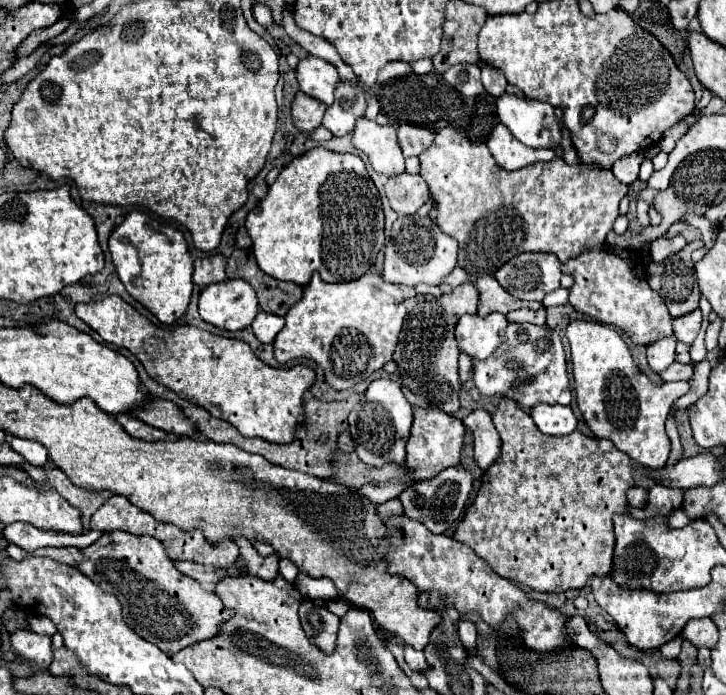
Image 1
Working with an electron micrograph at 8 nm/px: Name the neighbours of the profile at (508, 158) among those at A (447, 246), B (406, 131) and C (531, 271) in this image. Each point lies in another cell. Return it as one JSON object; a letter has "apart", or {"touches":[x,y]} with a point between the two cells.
{"A":"apart","B":"apart","C":"apart"}

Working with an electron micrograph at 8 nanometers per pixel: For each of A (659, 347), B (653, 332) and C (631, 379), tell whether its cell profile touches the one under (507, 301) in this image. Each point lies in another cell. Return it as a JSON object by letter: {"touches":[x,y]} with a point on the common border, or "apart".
{"A":"apart","B":"apart","C":"apart"}

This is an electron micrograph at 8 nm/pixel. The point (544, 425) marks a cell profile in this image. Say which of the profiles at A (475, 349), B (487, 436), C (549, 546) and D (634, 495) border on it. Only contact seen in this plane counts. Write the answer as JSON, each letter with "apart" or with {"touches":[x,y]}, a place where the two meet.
{"A":"apart","B":"apart","C":{"touches":[548,434]},"D":"apart"}

